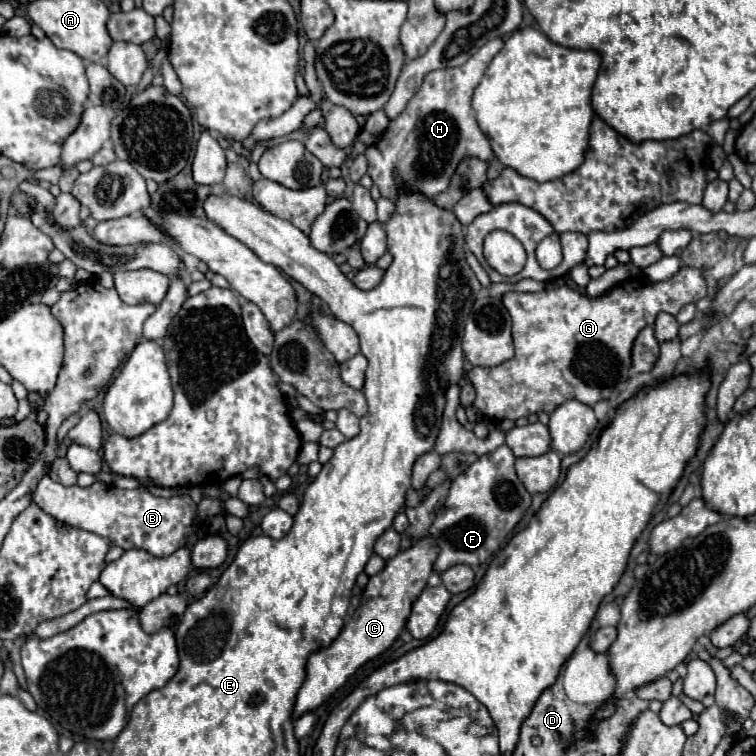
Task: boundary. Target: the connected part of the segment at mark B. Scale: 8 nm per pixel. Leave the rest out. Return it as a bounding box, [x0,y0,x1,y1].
[34,475,202,557]

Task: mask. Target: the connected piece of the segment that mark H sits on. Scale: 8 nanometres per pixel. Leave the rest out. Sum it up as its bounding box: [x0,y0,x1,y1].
[366,39,504,199]

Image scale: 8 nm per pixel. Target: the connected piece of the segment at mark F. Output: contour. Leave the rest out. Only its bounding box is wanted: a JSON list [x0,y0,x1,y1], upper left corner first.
[428,445,530,573]

